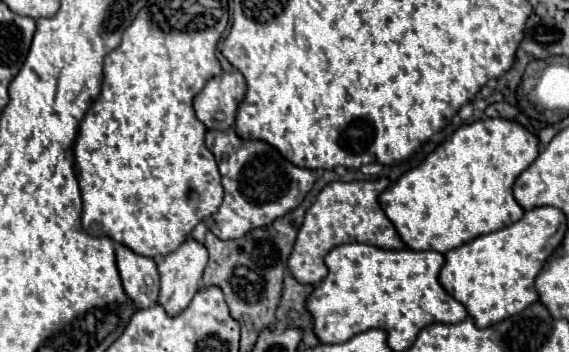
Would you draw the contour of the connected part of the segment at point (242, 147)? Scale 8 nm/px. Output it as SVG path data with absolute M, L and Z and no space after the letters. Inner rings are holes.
M233 128L209 130L205 134L205 144L209 150L213 150L225 190L225 198L219 210L205 220L207 228L217 238L243 238L243 234L259 226L269 226L275 222L275 218L281 218L283 214L295 210L315 182L313 170L293 166L267 142L241 140Z

